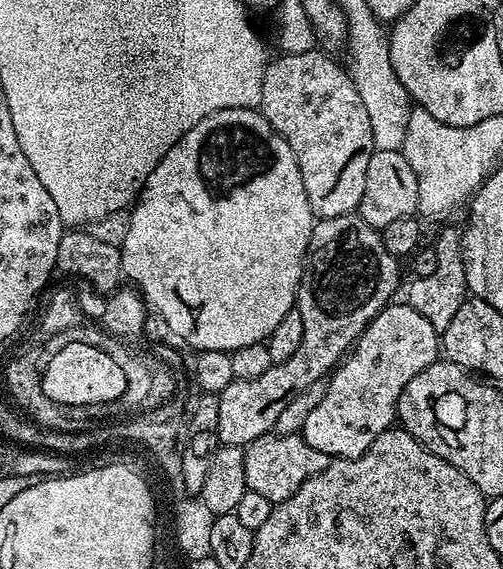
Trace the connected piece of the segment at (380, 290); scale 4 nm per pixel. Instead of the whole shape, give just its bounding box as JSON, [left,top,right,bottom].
[217,212,401,445]

